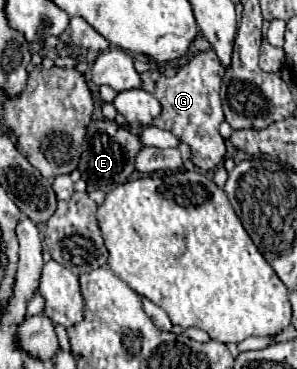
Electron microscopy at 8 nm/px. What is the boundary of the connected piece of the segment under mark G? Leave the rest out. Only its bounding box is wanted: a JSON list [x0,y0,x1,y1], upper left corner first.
[141,50,225,170]

